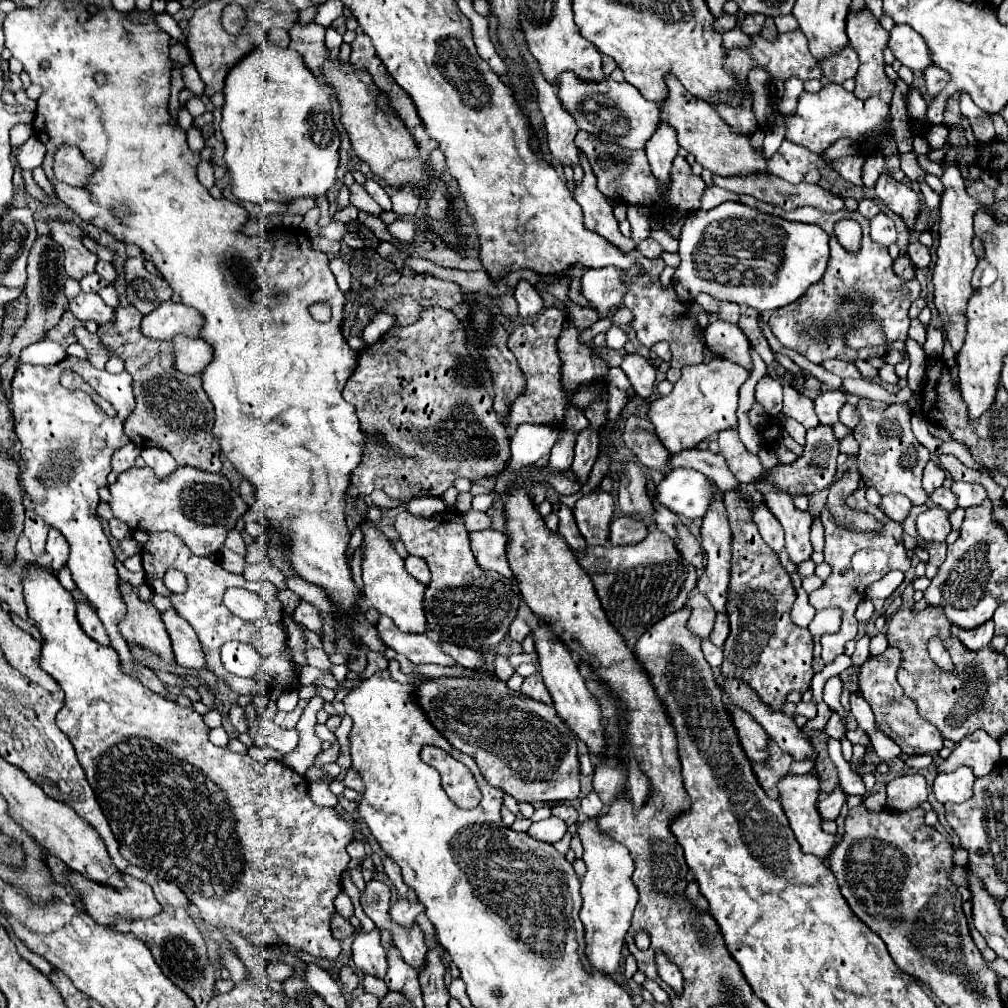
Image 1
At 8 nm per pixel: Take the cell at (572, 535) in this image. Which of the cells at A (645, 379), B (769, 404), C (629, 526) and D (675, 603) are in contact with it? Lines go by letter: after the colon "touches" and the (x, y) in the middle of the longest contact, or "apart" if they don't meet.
A: apart
B: apart
C: apart
D: touches (580, 550)

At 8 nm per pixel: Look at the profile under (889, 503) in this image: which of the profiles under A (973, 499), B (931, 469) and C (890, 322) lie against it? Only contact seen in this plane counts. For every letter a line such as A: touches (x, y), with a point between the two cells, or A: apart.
A: apart
B: apart
C: apart

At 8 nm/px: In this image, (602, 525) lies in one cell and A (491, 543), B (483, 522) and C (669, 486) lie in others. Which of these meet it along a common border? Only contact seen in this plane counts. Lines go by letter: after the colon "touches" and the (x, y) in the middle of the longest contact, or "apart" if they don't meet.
A: apart
B: apart
C: apart

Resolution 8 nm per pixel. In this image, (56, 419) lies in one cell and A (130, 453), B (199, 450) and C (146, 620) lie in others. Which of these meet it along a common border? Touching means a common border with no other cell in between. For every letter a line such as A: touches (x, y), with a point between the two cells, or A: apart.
A: touches (114, 451)
B: touches (131, 382)
C: touches (123, 614)

